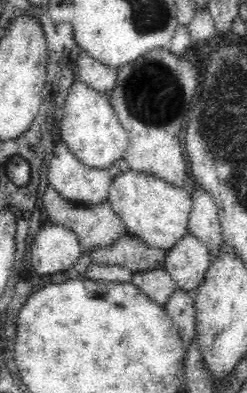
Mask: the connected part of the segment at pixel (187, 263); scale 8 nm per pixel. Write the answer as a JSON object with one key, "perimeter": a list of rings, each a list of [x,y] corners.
{"perimeter":[[[189,231],[166,251],[164,261],[163,267],[177,287],[194,293],[209,268],[211,255],[208,248]]]}

